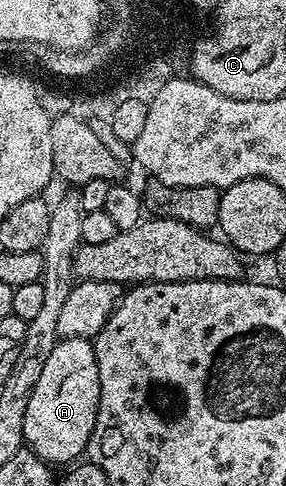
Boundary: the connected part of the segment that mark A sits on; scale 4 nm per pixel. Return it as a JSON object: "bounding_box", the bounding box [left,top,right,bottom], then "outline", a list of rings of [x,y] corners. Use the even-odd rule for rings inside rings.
{"bounding_box":[24,338,99,465],"outline":[[[60,338],[55,344],[53,353],[49,353],[45,361],[45,369],[41,369],[41,377],[37,377],[37,385],[29,397],[29,405],[25,409],[24,444],[38,459],[45,460],[49,465],[74,464],[87,450],[87,442],[93,433],[93,425],[97,421],[98,408],[99,366],[95,356],[94,342],[91,339]]]}

